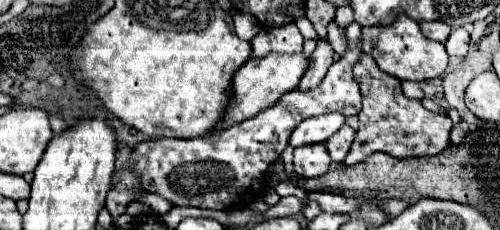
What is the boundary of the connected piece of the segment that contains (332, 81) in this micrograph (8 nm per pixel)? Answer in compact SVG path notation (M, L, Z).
M352 22L346 26L346 52L336 60L316 90L292 90L284 94L274 106L258 112L256 116L198 138L166 138L138 142L132 148L130 160L124 168L140 176L142 190L160 194L172 206L196 206L210 210L228 210L232 204L248 202L248 194L254 184L262 178L266 168L280 158L288 146L292 130L306 118L342 112L344 116L360 112L360 86L352 74L352 66L362 56L362 34L360 24Z

